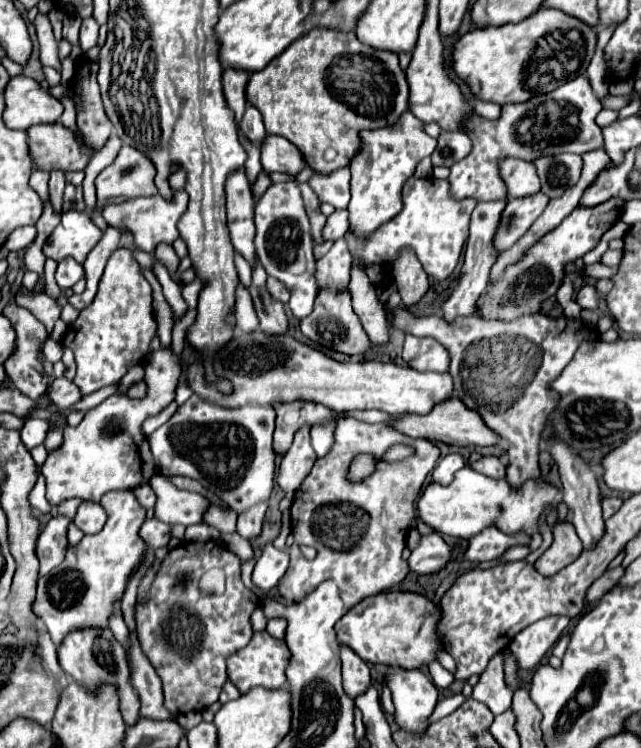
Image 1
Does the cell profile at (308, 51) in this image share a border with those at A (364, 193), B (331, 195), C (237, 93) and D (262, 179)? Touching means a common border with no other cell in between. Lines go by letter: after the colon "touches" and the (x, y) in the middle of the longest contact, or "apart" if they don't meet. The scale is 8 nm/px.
A: touches (373, 129)
B: touches (332, 171)
C: touches (245, 88)
D: apart

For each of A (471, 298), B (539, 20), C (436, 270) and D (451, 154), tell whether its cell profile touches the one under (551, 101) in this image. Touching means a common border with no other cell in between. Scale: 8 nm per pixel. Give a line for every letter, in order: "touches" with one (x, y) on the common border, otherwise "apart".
A: touches (492, 200)
B: touches (565, 82)
C: touches (458, 199)
D: touches (470, 149)

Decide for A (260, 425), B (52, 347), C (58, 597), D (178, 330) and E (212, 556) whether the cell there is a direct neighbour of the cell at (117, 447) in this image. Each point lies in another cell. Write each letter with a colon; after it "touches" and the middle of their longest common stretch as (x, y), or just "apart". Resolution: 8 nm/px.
A: touches (152, 455)
B: apart
C: touches (113, 490)
D: touches (173, 353)
E: apart

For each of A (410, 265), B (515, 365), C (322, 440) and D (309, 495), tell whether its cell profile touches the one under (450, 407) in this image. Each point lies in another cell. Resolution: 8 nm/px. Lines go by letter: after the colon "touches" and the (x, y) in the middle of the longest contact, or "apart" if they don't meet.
A: apart
B: touches (480, 416)
C: apart
D: touches (411, 436)

